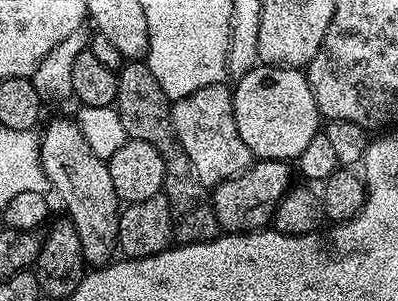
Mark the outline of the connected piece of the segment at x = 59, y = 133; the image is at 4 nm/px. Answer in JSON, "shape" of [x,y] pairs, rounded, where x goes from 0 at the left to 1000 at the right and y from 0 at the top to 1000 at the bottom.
{"shape":[[[178,385],[141,389],[121,419],[108,419],[101,462],[101,551],[121,598],[128,638],[151,651],[171,691],[168,731],[186,741],[196,794],[206,794],[206,847],[224,884],[274,877],[296,841],[296,728],[307,671],[291,651],[286,608],[276,598],[269,545],[226,502],[216,449]]]}

